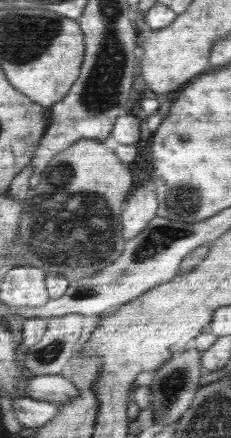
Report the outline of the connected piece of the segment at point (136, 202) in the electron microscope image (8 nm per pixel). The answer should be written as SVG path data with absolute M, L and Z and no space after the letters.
M145 185L133 191L125 208L125 235L133 239L148 226L153 217L159 215L160 202L153 185Z

